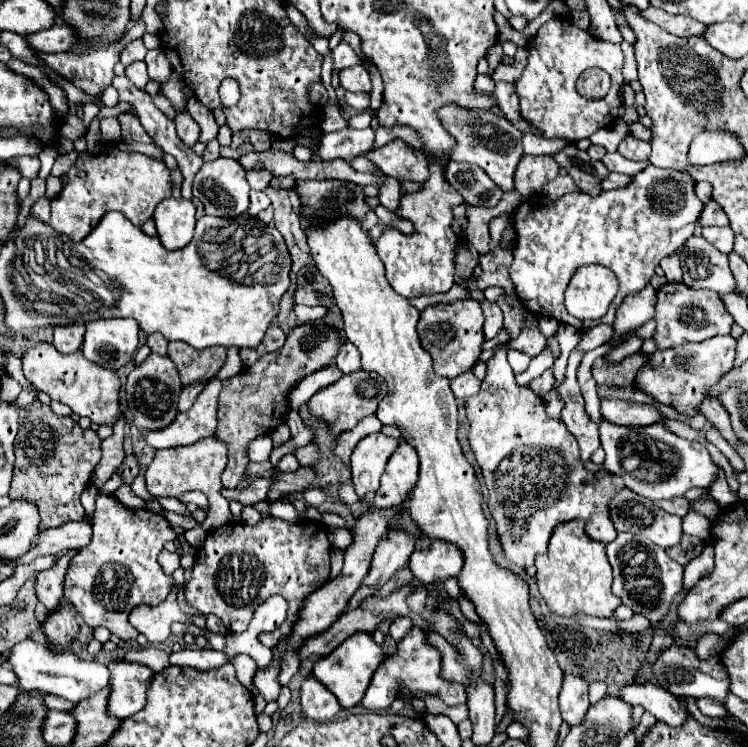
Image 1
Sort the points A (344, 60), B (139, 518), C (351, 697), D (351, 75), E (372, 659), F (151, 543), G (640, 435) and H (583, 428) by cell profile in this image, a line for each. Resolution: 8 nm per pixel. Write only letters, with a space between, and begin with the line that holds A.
A
B F
C E
D
G
H

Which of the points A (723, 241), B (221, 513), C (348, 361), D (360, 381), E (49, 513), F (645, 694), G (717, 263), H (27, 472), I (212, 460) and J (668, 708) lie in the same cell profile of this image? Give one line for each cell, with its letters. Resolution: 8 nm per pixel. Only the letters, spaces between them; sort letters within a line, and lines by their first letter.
A
B I
C
D
E H
F J
G

